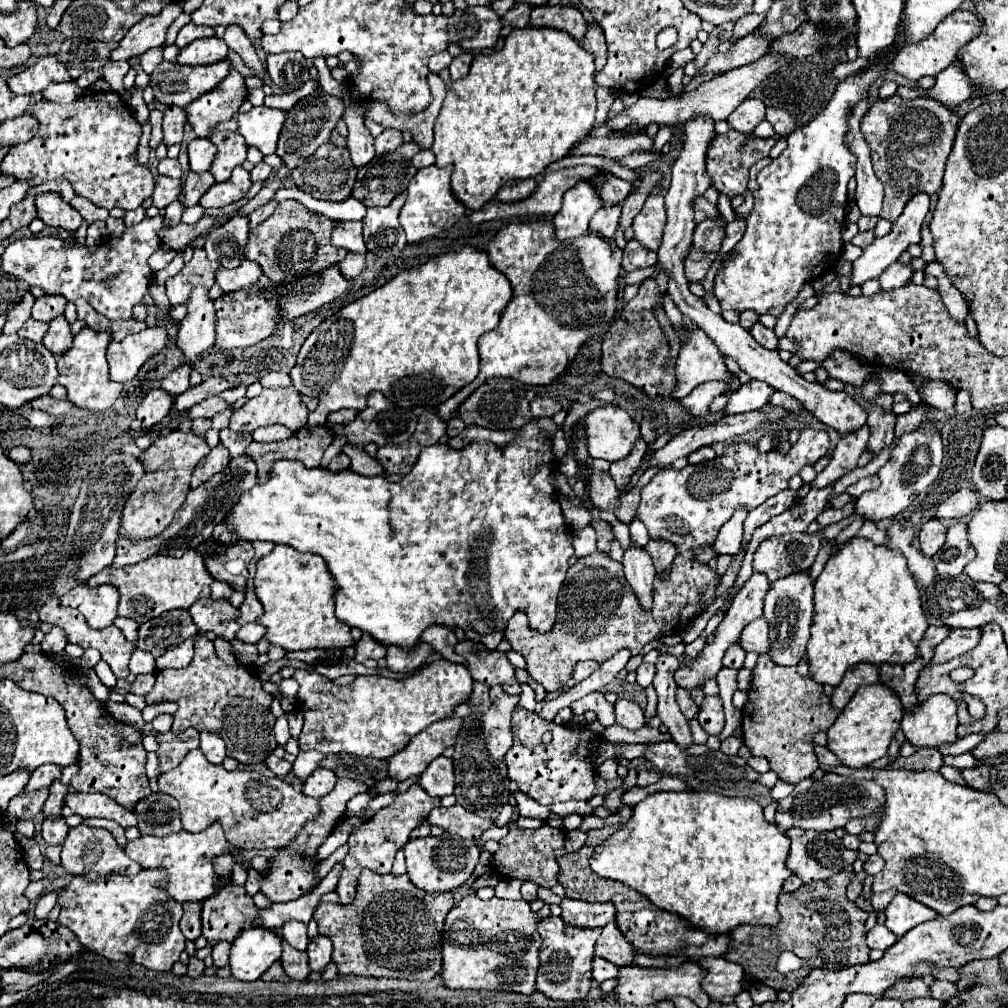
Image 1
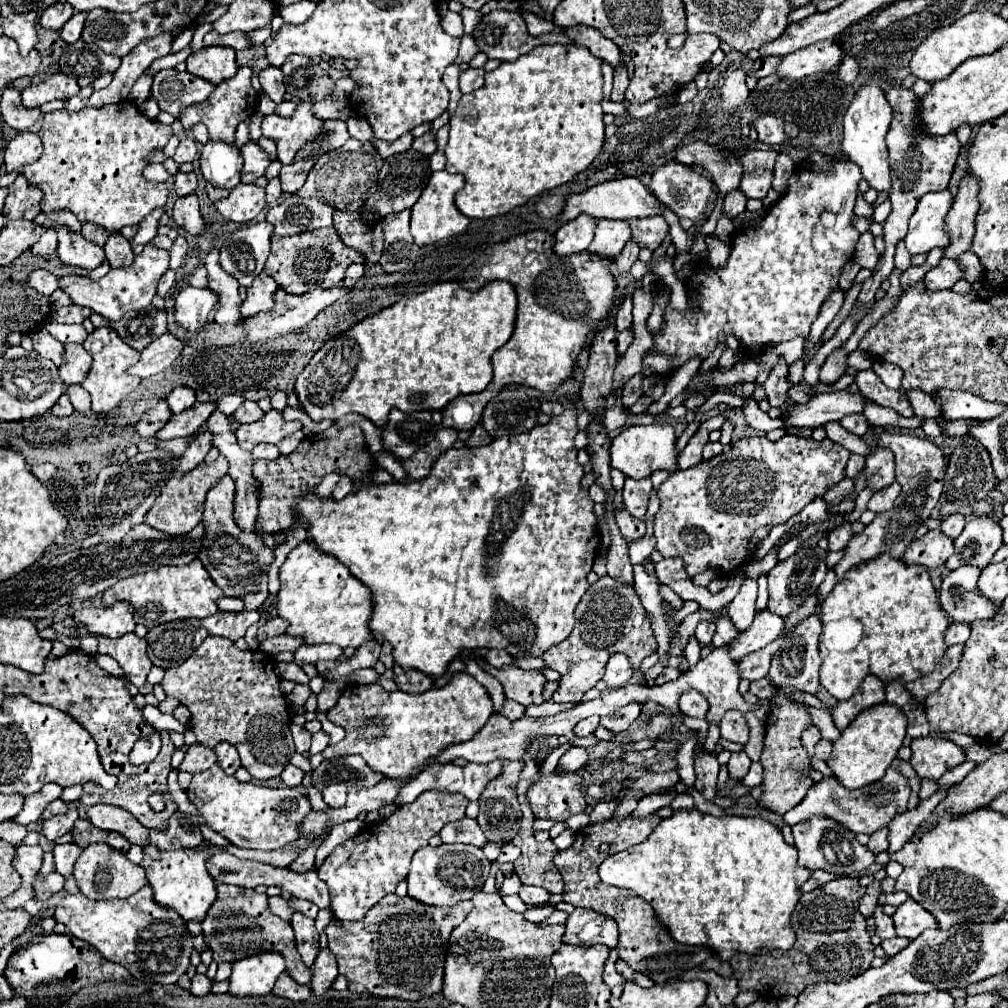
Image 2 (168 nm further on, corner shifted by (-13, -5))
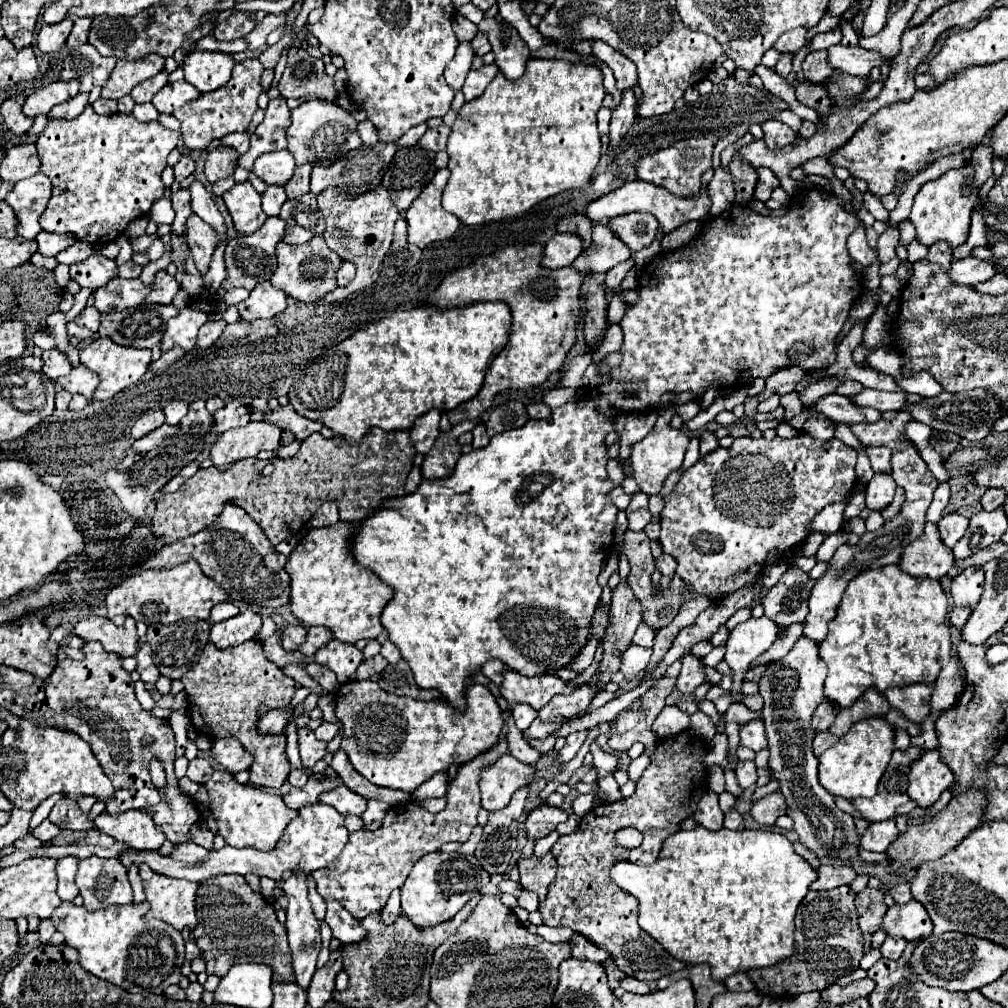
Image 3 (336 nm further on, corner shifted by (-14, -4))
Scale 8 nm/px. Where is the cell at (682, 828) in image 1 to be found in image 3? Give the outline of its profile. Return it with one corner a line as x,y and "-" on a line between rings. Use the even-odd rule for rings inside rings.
696,824
692,830
678,830
668,836
654,864
640,866
630,860
618,860
610,868
610,878
640,902
638,924
642,930
678,960
710,964
714,980
722,982
734,972
772,966
794,954
794,916
818,874
794,852
792,842
778,832
750,828
712,832

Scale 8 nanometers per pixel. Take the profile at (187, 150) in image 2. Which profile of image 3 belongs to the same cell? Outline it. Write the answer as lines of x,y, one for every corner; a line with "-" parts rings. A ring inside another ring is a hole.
182,154
182,158
174,166
174,178
176,180
184,180
192,172
194,172
194,160
192,160
192,156
190,154

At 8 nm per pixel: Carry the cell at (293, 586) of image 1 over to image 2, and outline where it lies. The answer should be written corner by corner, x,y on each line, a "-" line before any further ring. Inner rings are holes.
313,541
299,543
287,557
287,561
281,565
279,571
281,577
281,591
277,595
277,613
285,621
289,621
289,635
303,635
307,639
307,645
319,645
319,643
333,643
339,647
359,647
367,639
373,637
369,629
371,621
371,609
373,609
373,595
367,585
363,585
359,579
351,575
351,571
333,555
323,553

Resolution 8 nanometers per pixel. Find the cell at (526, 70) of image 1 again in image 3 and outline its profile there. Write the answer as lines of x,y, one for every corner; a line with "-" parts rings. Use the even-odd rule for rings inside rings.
530,58
526,62
526,72
518,80
496,74
480,98
474,98
460,108
456,122
452,124
446,150
452,176
442,196
442,208
458,216
464,224
486,224
518,216
558,192
586,186
600,160
602,144
596,112
600,110
604,96
604,76
596,64

